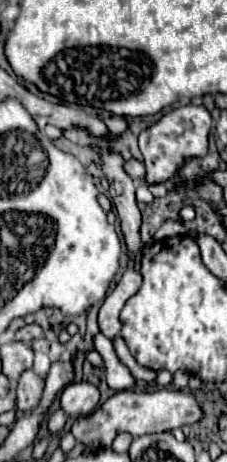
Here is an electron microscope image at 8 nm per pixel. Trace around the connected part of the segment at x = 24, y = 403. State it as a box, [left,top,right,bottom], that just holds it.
[17,370,43,412]

